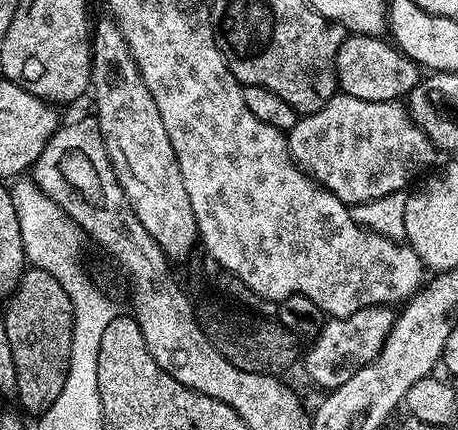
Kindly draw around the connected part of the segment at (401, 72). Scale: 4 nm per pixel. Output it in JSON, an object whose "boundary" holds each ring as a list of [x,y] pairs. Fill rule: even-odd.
{"boundary":[[[350,33],[337,52],[337,85],[340,93],[355,96],[355,100],[391,102],[404,99],[417,87],[422,77],[418,65],[381,36]]]}

